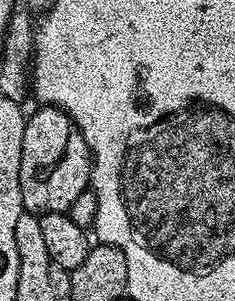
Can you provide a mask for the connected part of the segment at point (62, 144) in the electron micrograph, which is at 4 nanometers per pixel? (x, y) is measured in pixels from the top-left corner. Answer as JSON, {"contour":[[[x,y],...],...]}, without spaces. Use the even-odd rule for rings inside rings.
{"contour":[[[43,105],[35,114],[32,112],[27,119],[25,139],[21,139],[21,199],[24,210],[36,215],[68,212],[73,199],[77,199],[77,195],[81,195],[81,191],[88,189],[90,184],[91,148],[69,114],[54,105]]]}

